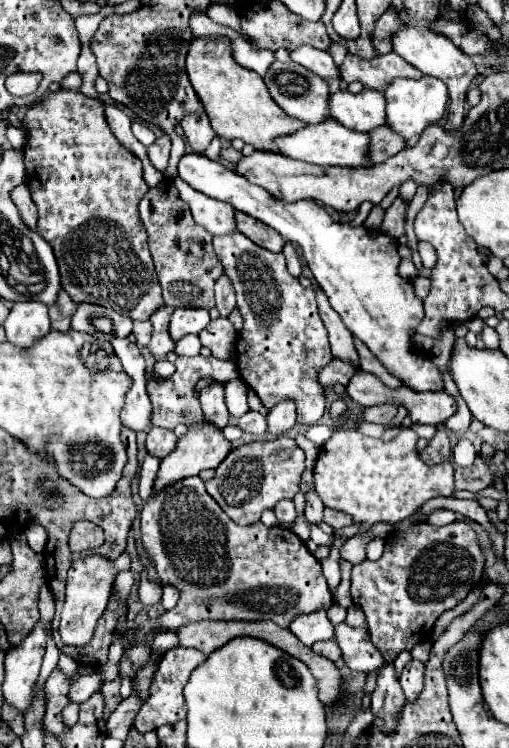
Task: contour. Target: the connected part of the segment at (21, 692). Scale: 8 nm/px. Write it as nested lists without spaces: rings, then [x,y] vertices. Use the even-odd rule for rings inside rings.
[[[36,622],[36,630],[32,630],[16,648],[10,648],[4,658],[4,684],[2,692],[6,702],[10,702],[18,710],[26,710],[32,700],[32,686],[36,682],[36,652],[38,646],[46,646],[48,632],[44,622]]]

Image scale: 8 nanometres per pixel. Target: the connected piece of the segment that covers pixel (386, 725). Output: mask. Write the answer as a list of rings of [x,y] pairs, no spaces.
[[[384,662],[384,668],[380,668],[378,672],[378,686],[372,692],[372,710],[376,716],[374,726],[384,732],[390,732],[396,726],[394,716],[402,710],[404,704],[406,698],[396,678],[394,662]]]

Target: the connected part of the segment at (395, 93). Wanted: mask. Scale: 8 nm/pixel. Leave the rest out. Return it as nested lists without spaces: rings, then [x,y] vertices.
[[[422,76],[420,80],[396,78],[384,90],[384,98],[386,98],[386,126],[392,128],[392,132],[404,136],[404,140],[408,140],[420,134],[430,124],[440,122],[448,102],[448,88],[442,80],[436,80],[434,76]]]

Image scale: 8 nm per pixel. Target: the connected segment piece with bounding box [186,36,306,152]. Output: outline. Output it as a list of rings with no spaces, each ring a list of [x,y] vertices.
[[[192,38],[188,56],[186,56],[186,72],[192,82],[194,92],[198,94],[200,102],[204,104],[204,110],[212,122],[214,132],[220,138],[240,138],[248,144],[252,144],[256,150],[270,150],[276,152],[274,138],[292,134],[306,124],[290,118],[280,110],[278,104],[274,104],[264,80],[260,74],[240,68],[232,56],[232,42],[224,38]]]

